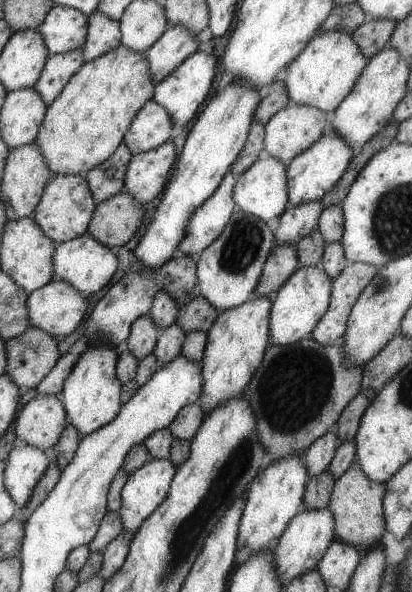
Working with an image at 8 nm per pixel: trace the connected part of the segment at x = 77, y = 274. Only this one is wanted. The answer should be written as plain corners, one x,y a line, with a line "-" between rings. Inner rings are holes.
89,232
57,245
53,259
55,278
69,280
85,294
85,297
90,297
91,294
106,288
118,270
115,250

